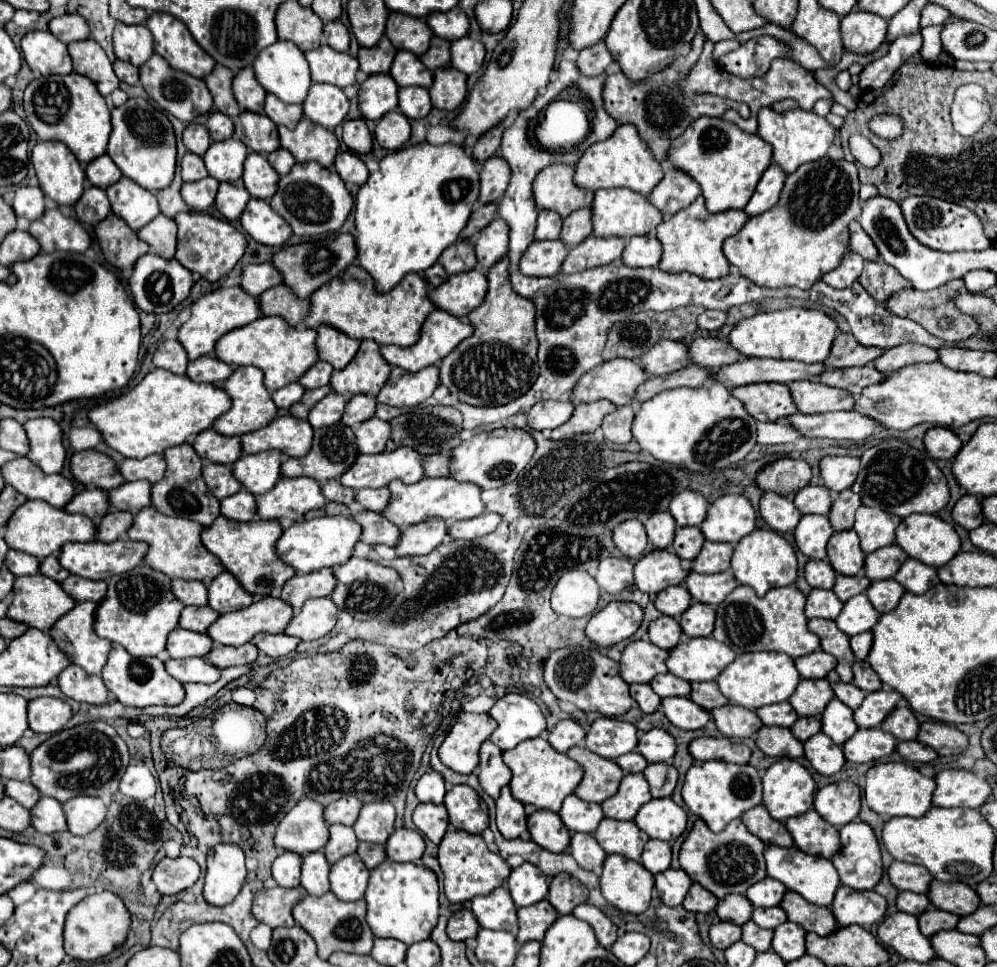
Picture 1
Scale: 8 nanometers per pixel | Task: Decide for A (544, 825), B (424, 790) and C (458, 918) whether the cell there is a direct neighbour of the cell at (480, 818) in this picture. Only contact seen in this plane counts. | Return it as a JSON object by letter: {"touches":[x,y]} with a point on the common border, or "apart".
{"A":"apart","B":{"touches":[444,795]},"C":"apart"}

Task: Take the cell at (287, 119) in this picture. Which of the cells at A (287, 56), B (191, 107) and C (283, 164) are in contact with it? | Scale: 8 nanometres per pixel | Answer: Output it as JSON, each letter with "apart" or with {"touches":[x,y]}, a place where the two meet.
{"A":{"touches":[282,100]},"B":"apart","C":"apart"}

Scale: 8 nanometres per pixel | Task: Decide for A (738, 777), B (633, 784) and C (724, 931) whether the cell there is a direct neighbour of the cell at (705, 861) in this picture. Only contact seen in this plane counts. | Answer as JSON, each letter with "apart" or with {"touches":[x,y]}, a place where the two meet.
{"A":{"touches":[713,830]},"B":"apart","C":"apart"}

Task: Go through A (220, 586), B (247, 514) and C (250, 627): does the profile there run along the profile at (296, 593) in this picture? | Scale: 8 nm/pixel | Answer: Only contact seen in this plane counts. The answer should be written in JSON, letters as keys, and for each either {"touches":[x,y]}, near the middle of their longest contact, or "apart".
{"A":"apart","B":"apart","C":{"touches":[287,603]}}

